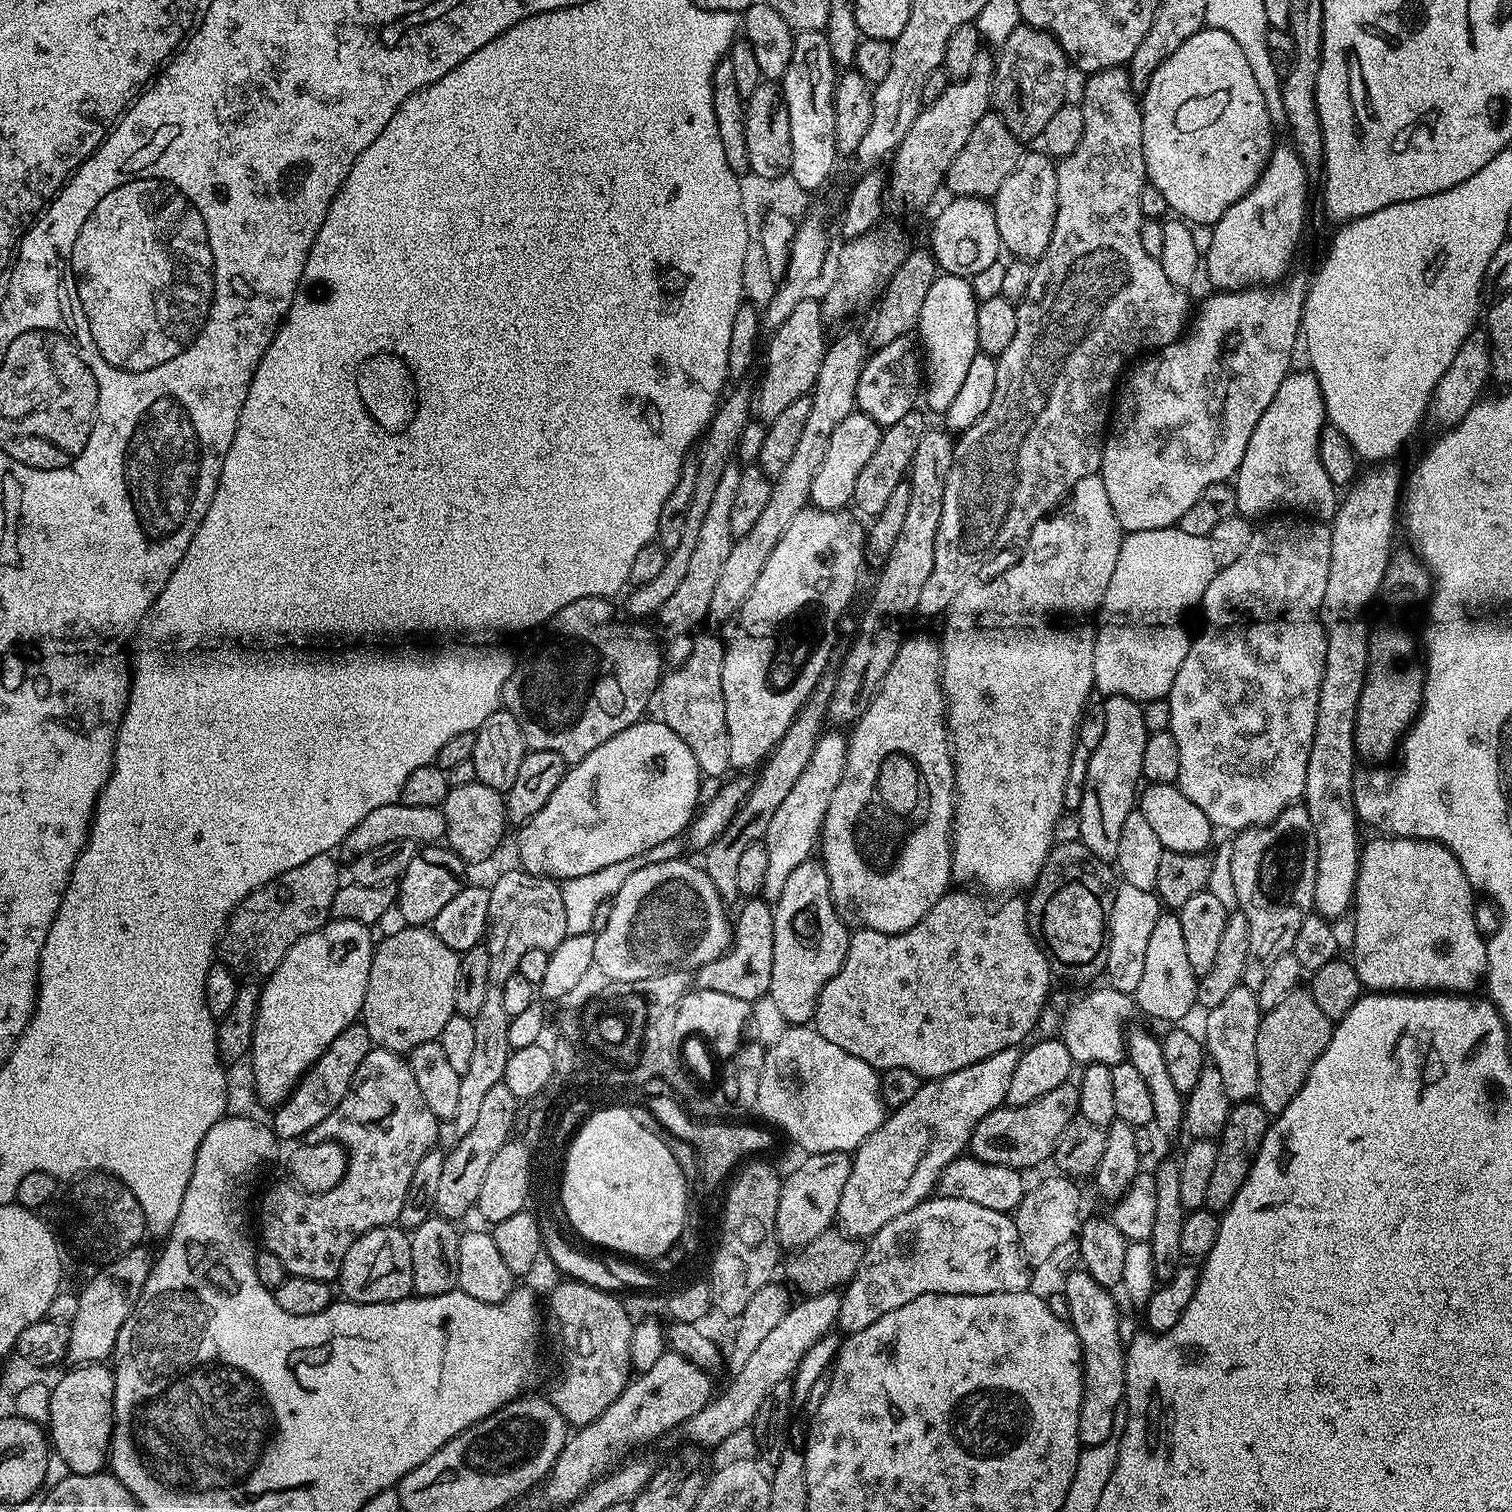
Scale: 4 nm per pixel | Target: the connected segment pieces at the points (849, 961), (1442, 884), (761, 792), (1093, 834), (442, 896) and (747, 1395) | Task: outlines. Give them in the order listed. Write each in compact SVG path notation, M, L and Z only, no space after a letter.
M949 890L942 898L938 898L938 902L934 902L932 909L920 921L910 926L910 930L879 932L862 928L853 931L848 937L846 958L838 974L834 974L834 978L830 978L826 986L822 986L822 994L818 998L814 1017L816 1031L822 1034L822 1038L826 1038L826 1042L834 1042L834 1046L846 1050L846 1054L854 1054L854 1058L862 1058L862 1062L866 1062L871 1068L914 1070L914 1074L918 1074L925 1081L936 1080L939 1076L946 1074L954 1074L966 1066L974 1066L974 1062L982 1062L982 1058L990 1058L990 1054L998 1054L998 1050L1020 1048L1029 1039L1027 1036L1032 1031L1034 1033L1037 1031L1040 1015L1049 1003L1048 991L1052 988L1054 973L1044 957L1044 952L1032 936L1028 925L1028 905L1018 897L1019 895L1012 894L1004 898L1008 900L1002 901L1001 904L991 904L990 901L983 900L982 897L975 896L972 892Z
M1380 834L1360 849L1360 865L1356 879L1354 899L1354 942L1350 949L1351 959L1356 965L1356 973L1361 985L1372 992L1398 992L1401 994L1468 994L1476 983L1485 979L1488 971L1488 941L1485 933L1480 933L1476 921L1476 900L1472 883L1466 878L1456 855L1448 846L1436 840L1416 839L1414 836L1389 836Z
M826 670L820 675L814 690L808 696L808 701L800 707L794 722L790 722L786 734L782 734L782 738L776 743L776 747L769 753L768 759L759 769L760 777L752 780L752 788L748 792L748 797L741 802L730 826L726 826L726 830L722 830L722 834L718 834L718 838L709 848L703 849L704 873L710 878L710 882L714 882L718 894L724 901L732 902L732 899L737 899L738 865L746 846L763 841L766 826L770 826L770 821L774 819L778 806L790 794L790 789L794 786L794 782L798 782L802 770L806 770L806 766L810 762L810 754L814 754L814 746L825 731L828 707L830 698L834 694L835 685L835 671Z
M1110 696L1104 700L1104 709L1106 730L1102 734L1102 742L1098 742L1090 754L1090 766L1086 766L1086 782L1078 809L1078 839L1100 860L1114 862L1118 858L1118 842L1122 838L1126 814L1133 812L1138 804L1138 789L1142 784L1142 753L1146 750L1149 732L1146 722L1142 722L1142 707L1137 701L1125 696Z
M424 846L410 858L410 866L401 874L396 888L395 907L400 908L400 916L405 925L428 926L442 911L442 906L450 902L465 887L464 868L466 861L447 846Z
M833 1290L817 1296L800 1298L793 1303L792 1309L770 1330L765 1340L755 1348L754 1354L731 1377L732 1385L721 1396L713 1395L693 1417L685 1420L682 1432L685 1432L696 1444L704 1448L712 1448L723 1440L731 1438L735 1432L740 1432L751 1425L752 1419L758 1414L758 1406L766 1399L766 1394L778 1386L778 1382L791 1380L796 1373L798 1362L802 1362L802 1354L818 1342L818 1338L829 1335L837 1327L840 1319L841 1293Z

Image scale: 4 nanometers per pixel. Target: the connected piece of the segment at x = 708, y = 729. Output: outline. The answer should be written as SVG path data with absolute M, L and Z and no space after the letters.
M694 650L688 656L688 659L679 665L672 673L663 677L662 683L658 689L658 704L660 700L660 708L664 723L670 726L670 730L674 730L674 734L678 734L678 738L682 738L687 742L690 750L694 754L694 758L698 762L701 773L705 777L708 776L724 776L727 777L730 772L728 759L730 758L730 746L728 745L728 731L726 730L726 706L722 698L722 662L724 661L723 651L716 652L700 652Z

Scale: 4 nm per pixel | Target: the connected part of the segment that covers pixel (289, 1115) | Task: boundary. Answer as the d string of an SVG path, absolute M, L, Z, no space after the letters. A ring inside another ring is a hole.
M363 1023L352 1024L304 1073L303 1078L296 1083L296 1088L275 1109L276 1112L270 1119L270 1127L281 1141L296 1140L304 1137L308 1130L320 1125L326 1117L340 1109L340 1103L345 1100L352 1090L352 1083L358 1074L358 1066L362 1066L362 1058L373 1050L370 1034L365 1030Z

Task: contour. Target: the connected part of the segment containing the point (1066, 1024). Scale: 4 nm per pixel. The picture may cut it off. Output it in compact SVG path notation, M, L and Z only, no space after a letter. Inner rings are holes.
M1107 986L1093 990L1084 996L1069 1012L1065 1011L1058 1033L1064 1041L1066 1050L1070 1050L1073 1061L1077 1065L1121 1063L1126 1056L1126 1031L1124 1027L1134 1011L1134 1000L1127 992L1119 992Z

